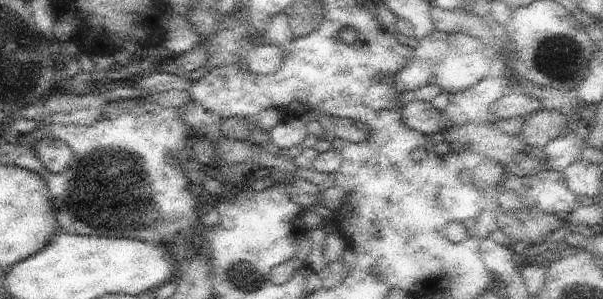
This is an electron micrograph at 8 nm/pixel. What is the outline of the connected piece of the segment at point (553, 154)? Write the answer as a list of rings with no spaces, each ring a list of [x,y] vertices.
[[[567,132],[563,137],[556,137],[544,147],[545,163],[549,172],[564,172],[576,159],[581,158],[586,141],[580,135]]]

